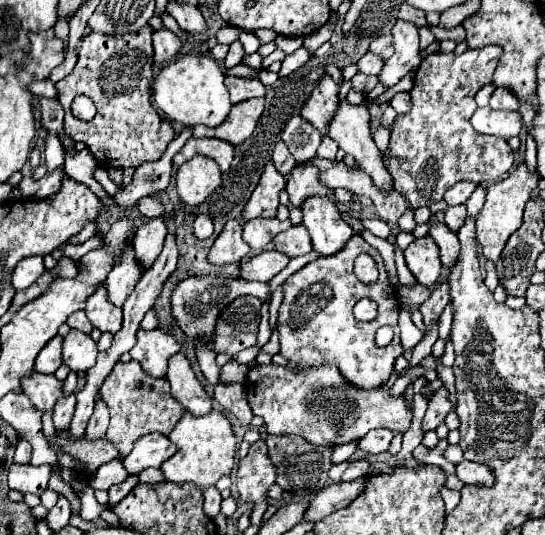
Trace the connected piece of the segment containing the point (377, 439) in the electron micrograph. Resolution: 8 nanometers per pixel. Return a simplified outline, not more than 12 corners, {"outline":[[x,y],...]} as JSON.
{"outline":[[385,428],[367,432],[359,440],[365,454],[387,452],[393,432]]}

